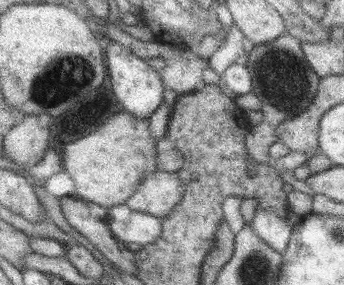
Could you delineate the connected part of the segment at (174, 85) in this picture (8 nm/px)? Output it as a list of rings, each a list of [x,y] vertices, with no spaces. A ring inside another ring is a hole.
[[[159,44],[162,45],[162,53],[158,57],[166,59],[165,66],[158,70],[164,89],[169,89],[178,97],[198,90],[205,84],[201,75],[207,67],[207,59],[200,58],[183,47],[181,52],[181,47],[174,44]]]

